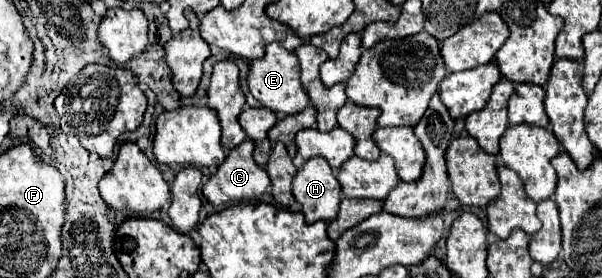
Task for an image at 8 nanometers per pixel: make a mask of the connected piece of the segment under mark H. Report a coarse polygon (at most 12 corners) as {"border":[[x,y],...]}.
{"border":[[313,157],[295,173],[293,197],[307,223],[335,219],[341,187]]}

